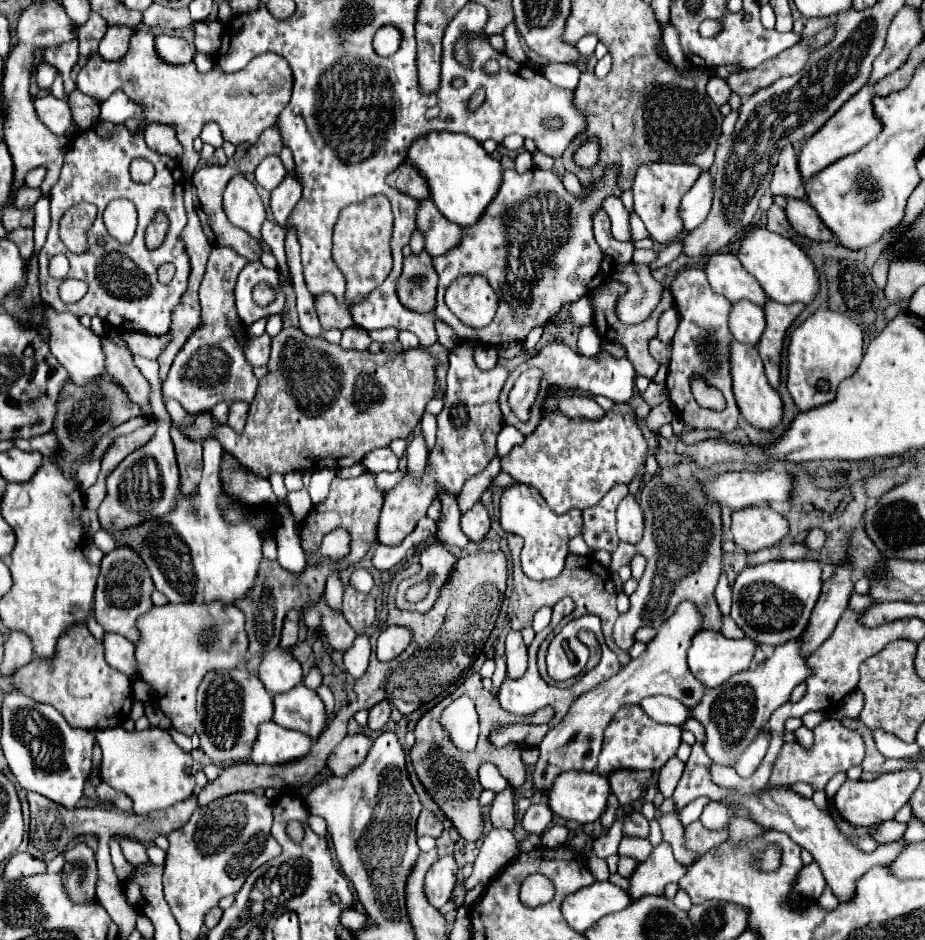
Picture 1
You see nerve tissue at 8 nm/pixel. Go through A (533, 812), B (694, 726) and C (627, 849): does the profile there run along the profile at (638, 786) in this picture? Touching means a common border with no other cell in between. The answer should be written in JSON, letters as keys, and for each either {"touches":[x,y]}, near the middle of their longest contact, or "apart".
{"A":"apart","B":"apart","C":"apart"}

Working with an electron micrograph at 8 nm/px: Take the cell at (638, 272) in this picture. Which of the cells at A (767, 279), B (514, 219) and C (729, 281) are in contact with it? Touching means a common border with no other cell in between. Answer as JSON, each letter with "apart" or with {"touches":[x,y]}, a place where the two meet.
{"A":"apart","B":{"touches":[612,270]},"C":"apart"}

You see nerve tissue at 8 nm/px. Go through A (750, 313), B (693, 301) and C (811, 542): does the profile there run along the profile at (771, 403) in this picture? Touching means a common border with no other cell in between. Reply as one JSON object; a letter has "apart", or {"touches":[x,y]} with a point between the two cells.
{"A":{"touches":[745,343]},"B":{"touches":[732,381]},"C":"apart"}

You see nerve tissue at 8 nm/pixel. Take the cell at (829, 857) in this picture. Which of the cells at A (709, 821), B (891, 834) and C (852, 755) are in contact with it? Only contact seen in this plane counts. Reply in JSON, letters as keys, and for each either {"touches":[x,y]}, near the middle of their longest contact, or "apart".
{"A":{"touches":[724,808]},"B":{"touches":[890,841]},"C":{"touches":[779,785]}}

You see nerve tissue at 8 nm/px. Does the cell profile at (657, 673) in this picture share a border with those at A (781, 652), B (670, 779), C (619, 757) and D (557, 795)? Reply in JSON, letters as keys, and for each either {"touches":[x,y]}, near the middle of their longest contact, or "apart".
{"A":{"touches":[698,701]},"B":"apart","C":{"touches":[607,726]},"D":{"touches":[568,771]}}

